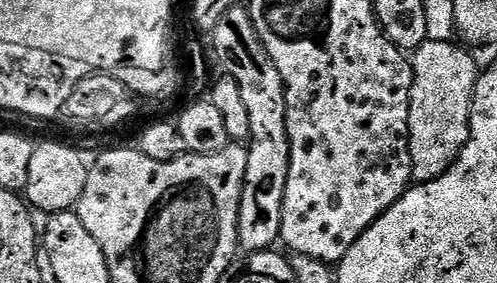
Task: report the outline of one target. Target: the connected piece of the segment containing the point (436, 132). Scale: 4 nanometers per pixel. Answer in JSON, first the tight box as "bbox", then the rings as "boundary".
{"bbox":[409,42,479,182],"boundary":[[[424,42],[412,51],[413,83],[409,101],[409,147],[413,182],[430,182],[455,164],[469,139],[471,104],[477,87],[479,66],[464,45],[451,42]]]}

